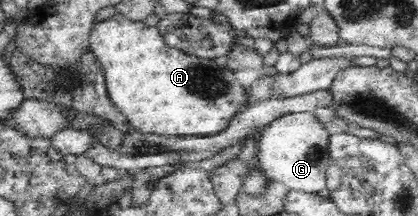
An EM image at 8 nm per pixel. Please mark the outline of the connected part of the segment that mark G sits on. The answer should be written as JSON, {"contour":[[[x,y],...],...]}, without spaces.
{"contour":[[[304,111],[282,116],[264,127],[261,133],[257,168],[269,182],[282,182],[292,191],[314,195],[327,189],[329,132],[313,113]]]}

